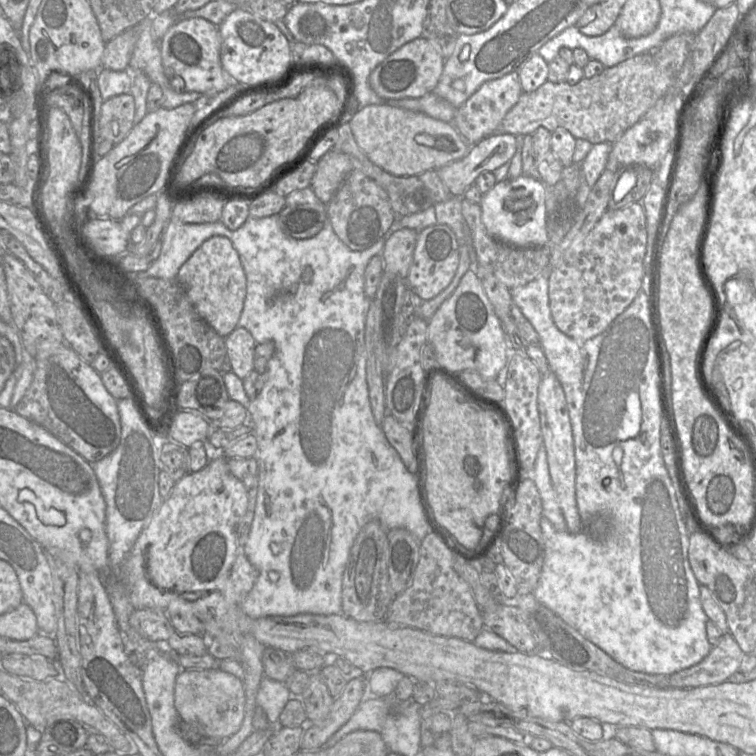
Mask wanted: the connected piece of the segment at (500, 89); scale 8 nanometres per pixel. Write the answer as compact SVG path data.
M518 72L483 83L477 91L456 110L454 126L465 141L472 145L497 133L508 111L518 102L523 90Z

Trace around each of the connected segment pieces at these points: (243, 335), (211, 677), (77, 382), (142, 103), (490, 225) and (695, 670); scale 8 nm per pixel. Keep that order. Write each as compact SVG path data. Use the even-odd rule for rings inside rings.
M235 328L225 339L226 355L231 371L244 379L253 369L256 342L245 328Z
M219 669L182 670L175 682L174 704L179 718L204 737L228 739L239 731L245 718L244 683Z
M41 342L34 359L33 380L14 411L48 430L89 463L112 453L120 443L121 423L117 400L104 387L100 374L66 343Z
M130 63L128 69L123 71L115 71L107 68L100 68L98 71L98 86L104 100L119 94L130 93L133 96L135 102L134 125L138 124L147 114L146 99L151 83L151 80L142 71L131 69Z
M528 174L497 182L483 194L480 202L482 222L487 232L495 239L516 248L549 246L546 195L547 186Z
M730 633L723 634L719 643L713 646L710 653L702 661L670 675L668 677L669 687L679 689L697 688L726 682L738 671L742 654L743 652L734 637Z

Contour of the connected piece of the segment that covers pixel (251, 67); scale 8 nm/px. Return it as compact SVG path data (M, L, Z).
M238 7L230 13L218 30L221 36L221 65L238 83L246 86L281 80L288 72L291 61L289 42L275 23L266 21L246 7Z

